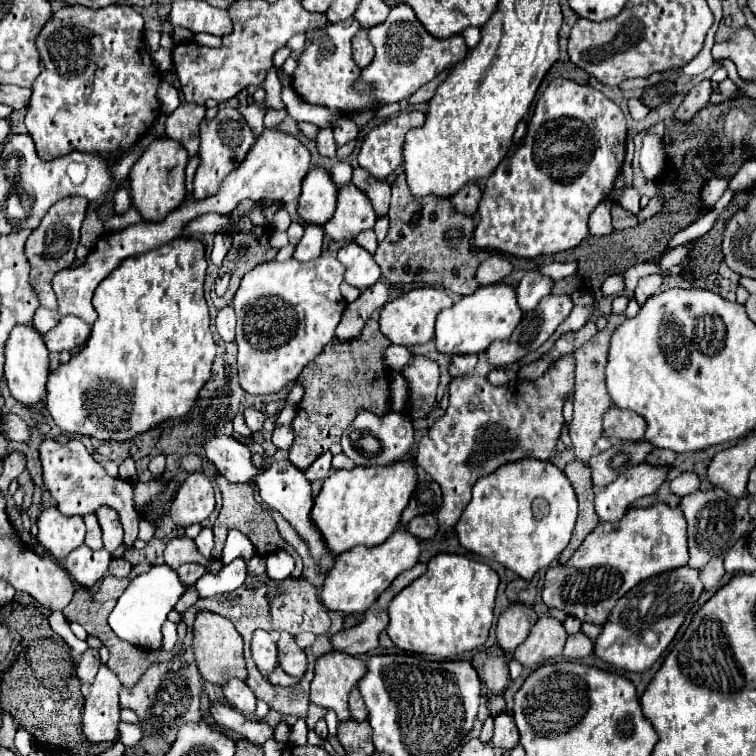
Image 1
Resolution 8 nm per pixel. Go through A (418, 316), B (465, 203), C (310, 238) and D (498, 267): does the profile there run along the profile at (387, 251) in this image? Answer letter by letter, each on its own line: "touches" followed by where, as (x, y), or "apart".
A: touches (437, 286)
B: touches (459, 211)
C: apart
D: touches (475, 273)

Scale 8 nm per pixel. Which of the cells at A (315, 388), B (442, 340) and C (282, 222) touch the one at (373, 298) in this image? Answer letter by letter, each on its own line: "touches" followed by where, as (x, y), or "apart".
A: touches (353, 337)
B: apart
C: apart

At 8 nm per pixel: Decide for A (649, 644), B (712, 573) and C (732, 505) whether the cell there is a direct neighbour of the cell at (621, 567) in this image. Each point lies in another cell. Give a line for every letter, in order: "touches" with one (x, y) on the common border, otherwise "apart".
A: touches (638, 584)
B: apart
C: touches (687, 533)

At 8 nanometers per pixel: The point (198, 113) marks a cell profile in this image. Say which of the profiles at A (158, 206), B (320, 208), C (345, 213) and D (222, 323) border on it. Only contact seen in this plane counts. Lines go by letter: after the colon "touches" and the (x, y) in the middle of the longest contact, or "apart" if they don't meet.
A: touches (180, 144)
B: apart
C: apart
D: apart

